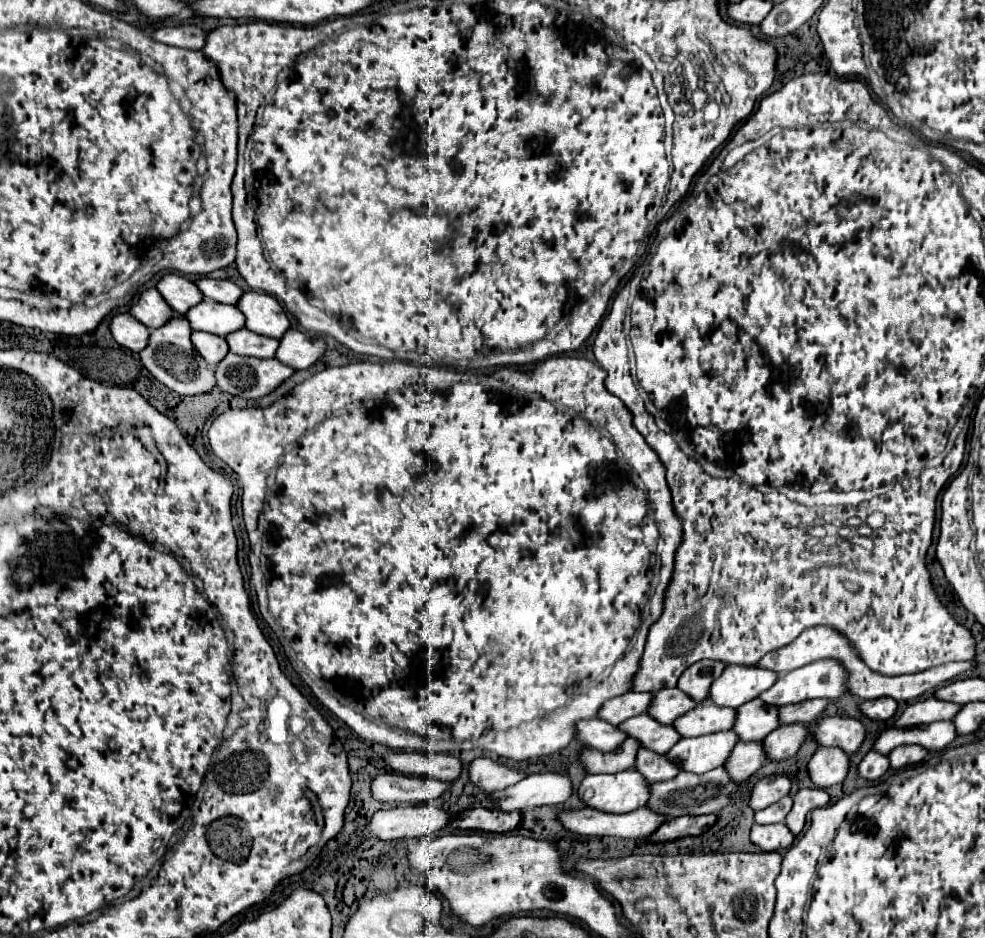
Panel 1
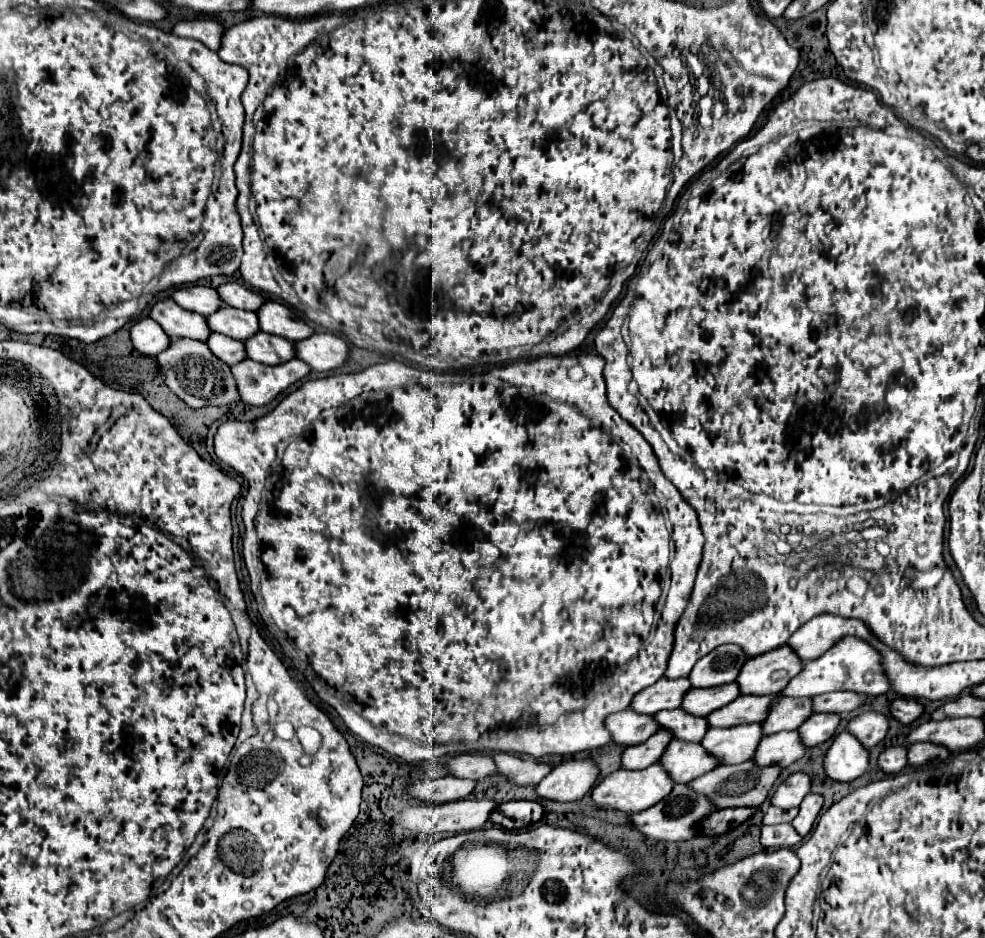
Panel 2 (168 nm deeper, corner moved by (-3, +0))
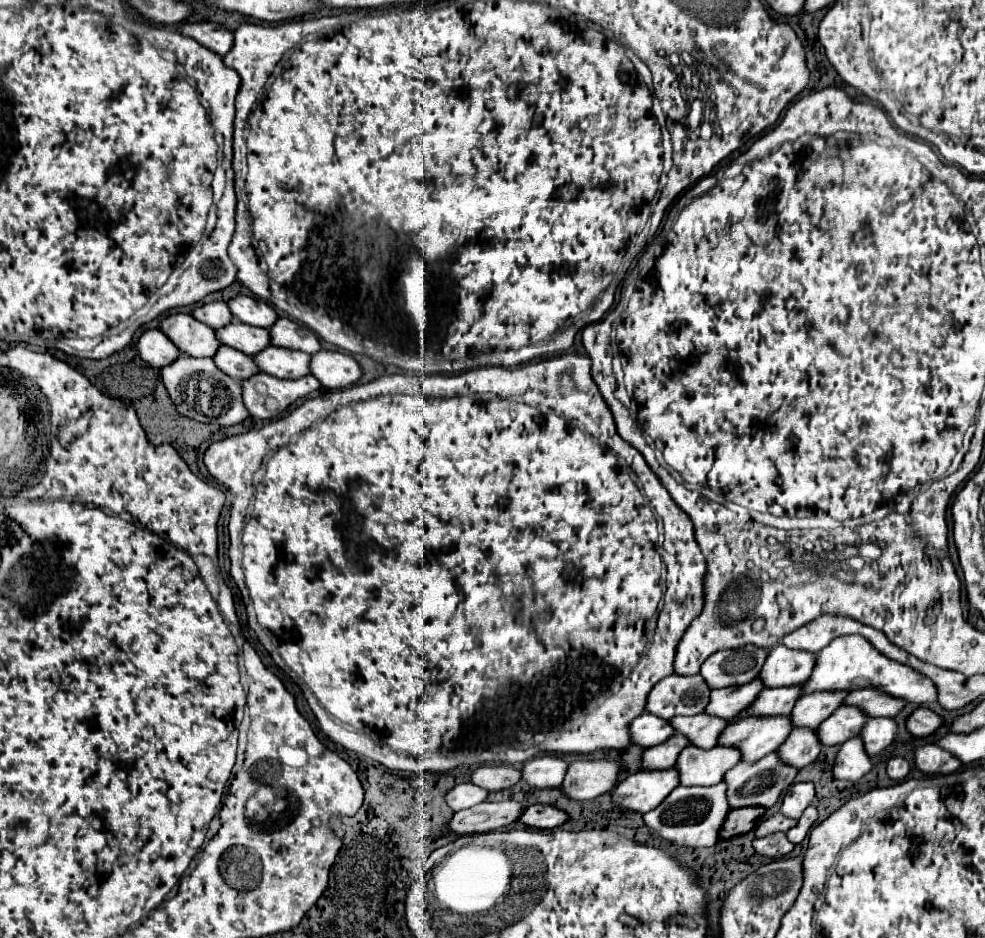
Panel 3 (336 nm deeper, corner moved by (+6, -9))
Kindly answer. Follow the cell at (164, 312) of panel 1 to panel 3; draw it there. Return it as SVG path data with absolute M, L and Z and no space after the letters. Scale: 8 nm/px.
M171 314L163 320L161 328L181 352L189 356L209 356L213 358L221 346L219 338L215 338L215 330L191 314Z

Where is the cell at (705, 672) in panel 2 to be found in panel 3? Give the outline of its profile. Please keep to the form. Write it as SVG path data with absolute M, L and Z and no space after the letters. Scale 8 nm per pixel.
M757 646L717 652L705 660L701 666L701 676L711 688L741 686L757 678L767 654L769 650L759 650Z

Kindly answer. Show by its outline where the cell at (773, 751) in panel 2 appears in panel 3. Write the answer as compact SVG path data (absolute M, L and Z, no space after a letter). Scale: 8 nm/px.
M795 728L785 744L779 746L779 758L789 766L803 768L813 764L823 750L823 744L817 738L817 732L811 728Z

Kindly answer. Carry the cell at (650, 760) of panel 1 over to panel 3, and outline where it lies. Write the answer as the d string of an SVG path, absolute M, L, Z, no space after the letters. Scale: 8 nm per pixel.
M689 746L681 752L679 762L677 762L675 768L681 774L681 784L683 786L713 786L713 784L719 784L723 780L723 774L727 770L731 770L731 766L735 766L737 762L741 762L741 754L733 746L715 746L711 750Z

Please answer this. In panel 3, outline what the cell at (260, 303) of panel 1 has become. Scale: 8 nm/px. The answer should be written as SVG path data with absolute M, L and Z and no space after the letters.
M279 318L271 328L271 344L289 348L289 350L301 350L307 354L317 354L321 350L319 336L315 332L305 330L299 322L293 322L291 318Z

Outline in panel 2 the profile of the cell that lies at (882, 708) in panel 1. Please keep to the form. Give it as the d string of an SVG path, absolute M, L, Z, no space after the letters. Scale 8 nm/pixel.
M898 697L898 699L894 699L894 701L890 703L890 713L892 713L892 717L898 719L900 723L904 723L904 725L912 723L914 719L918 719L922 711L924 711L924 709L922 709L922 705L920 705L916 699Z

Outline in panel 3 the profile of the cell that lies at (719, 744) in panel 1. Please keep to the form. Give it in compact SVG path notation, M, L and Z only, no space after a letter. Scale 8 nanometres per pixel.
M745 716L725 728L719 746L735 746L741 750L743 762L757 762L775 752L791 730L791 716Z

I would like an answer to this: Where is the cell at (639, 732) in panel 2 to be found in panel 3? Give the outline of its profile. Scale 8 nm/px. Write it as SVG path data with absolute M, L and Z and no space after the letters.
M641 714L631 722L631 738L633 744L639 744L643 748L651 748L657 744L663 744L675 734L675 728L671 726L669 720L663 720L655 714Z

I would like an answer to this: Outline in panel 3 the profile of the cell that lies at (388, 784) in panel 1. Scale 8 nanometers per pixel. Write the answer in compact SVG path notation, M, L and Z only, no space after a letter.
M465 782L465 784L457 784L451 792L447 792L445 800L455 812L459 812L463 808L471 808L471 806L485 802L487 796L489 796L487 790L475 786L473 782Z

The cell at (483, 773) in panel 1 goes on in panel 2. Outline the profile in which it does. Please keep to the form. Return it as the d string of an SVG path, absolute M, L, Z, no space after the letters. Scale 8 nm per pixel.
M496 753L494 757L498 775L508 777L512 783L516 785L536 785L540 783L548 773L550 773L550 765L548 763L540 763L536 759L520 759L508 753Z

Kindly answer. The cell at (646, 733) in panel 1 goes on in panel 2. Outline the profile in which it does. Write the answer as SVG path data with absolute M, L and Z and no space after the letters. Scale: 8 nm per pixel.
M682 709L660 711L660 713L654 713L654 717L660 727L668 729L674 735L674 739L680 739L680 741L700 743L700 739L704 737L704 733L708 729L708 723L704 717L688 715Z

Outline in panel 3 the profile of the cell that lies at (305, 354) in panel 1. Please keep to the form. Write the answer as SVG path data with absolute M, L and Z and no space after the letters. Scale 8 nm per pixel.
M321 350L311 358L311 374L325 388L349 388L361 380L363 372L351 354Z

